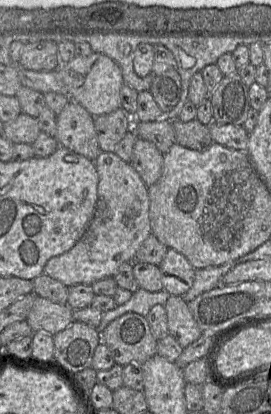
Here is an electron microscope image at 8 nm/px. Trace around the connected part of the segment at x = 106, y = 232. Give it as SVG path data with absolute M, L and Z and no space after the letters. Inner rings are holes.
M100 152L94 160L98 173L97 202L93 218L81 239L67 252L52 257L44 267L44 274L67 287L113 277L119 267L132 262L141 244L152 234L149 218L150 199L148 187L130 162L123 161L114 152Z

